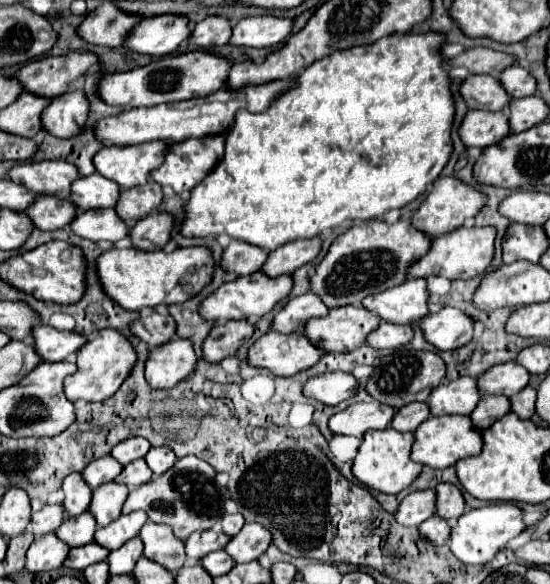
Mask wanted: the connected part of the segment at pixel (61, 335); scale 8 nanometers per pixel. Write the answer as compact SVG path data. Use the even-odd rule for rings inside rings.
M45 324L35 326L33 346L43 356L43 360L59 362L77 354L77 350L87 342L87 336L75 330L57 330Z

